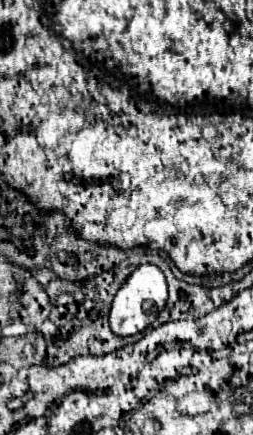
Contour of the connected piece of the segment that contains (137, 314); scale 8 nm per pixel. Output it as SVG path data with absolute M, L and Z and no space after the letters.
M154 264L138 266L126 278L126 282L120 286L120 290L118 290L118 294L112 302L112 310L110 310L110 328L112 328L112 332L118 334L118 336L134 336L134 334L142 332L164 310L166 298L168 298L168 284L166 284L164 272Z

